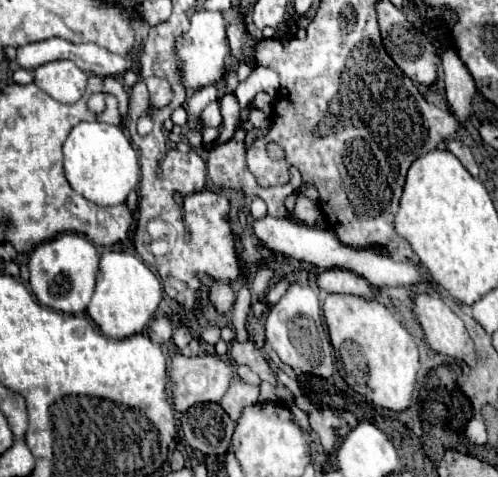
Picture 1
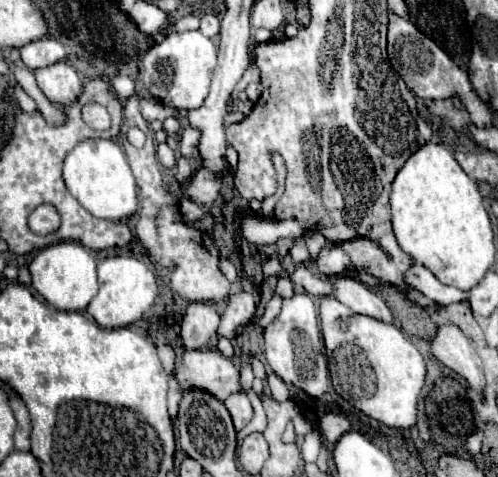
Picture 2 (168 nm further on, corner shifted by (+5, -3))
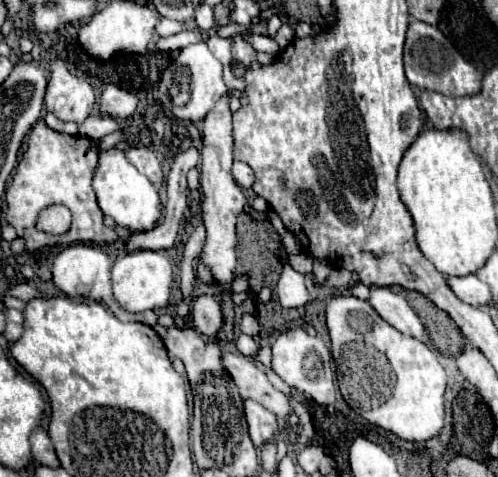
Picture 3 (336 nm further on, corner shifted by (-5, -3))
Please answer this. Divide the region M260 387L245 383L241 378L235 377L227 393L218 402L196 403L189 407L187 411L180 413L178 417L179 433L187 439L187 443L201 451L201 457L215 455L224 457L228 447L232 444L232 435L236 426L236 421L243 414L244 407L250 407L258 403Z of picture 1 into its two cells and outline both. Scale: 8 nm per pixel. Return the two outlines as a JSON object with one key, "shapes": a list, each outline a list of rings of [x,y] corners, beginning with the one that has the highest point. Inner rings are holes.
{"shapes":[[[[235,377],[227,393],[218,401],[223,410],[233,419],[238,421],[243,414],[244,407],[250,407],[258,403],[260,387],[245,383],[241,378]]],[[[219,402],[196,403],[178,417],[179,433],[187,443],[201,451],[201,457],[224,457],[232,444],[236,422]]]]}

